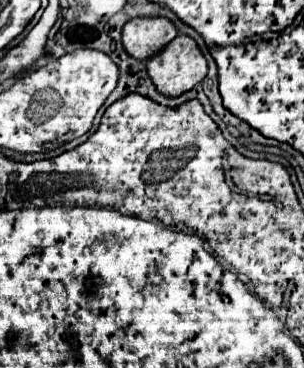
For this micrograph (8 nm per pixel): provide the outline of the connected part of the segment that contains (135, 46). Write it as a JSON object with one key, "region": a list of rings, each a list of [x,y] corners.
{"region":[[[136,17],[130,19],[122,29],[124,49],[128,55],[140,61],[148,61],[160,53],[174,37],[174,25],[162,17]]]}

